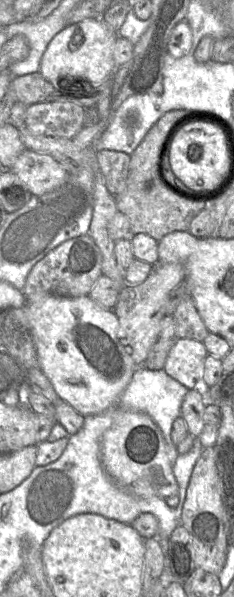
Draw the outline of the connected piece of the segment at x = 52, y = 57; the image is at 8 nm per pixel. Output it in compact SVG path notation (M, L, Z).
M89 18L68 25L48 44L38 72L54 86L63 86L66 93L69 93L70 87L80 89L77 82L99 88L106 84L116 70L113 50L117 37L118 33L109 28L102 18Z

